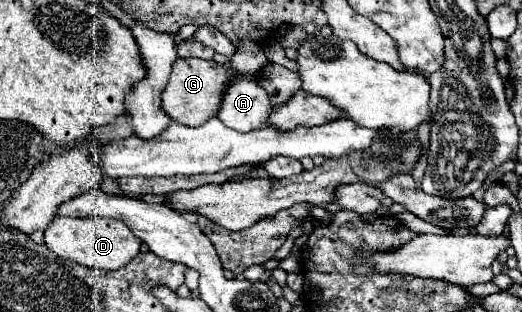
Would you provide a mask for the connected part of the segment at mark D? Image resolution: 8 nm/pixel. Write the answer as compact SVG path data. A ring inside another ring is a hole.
M56 217L44 231L44 243L58 257L88 265L94 269L120 269L140 253L142 241L126 223L108 217Z

